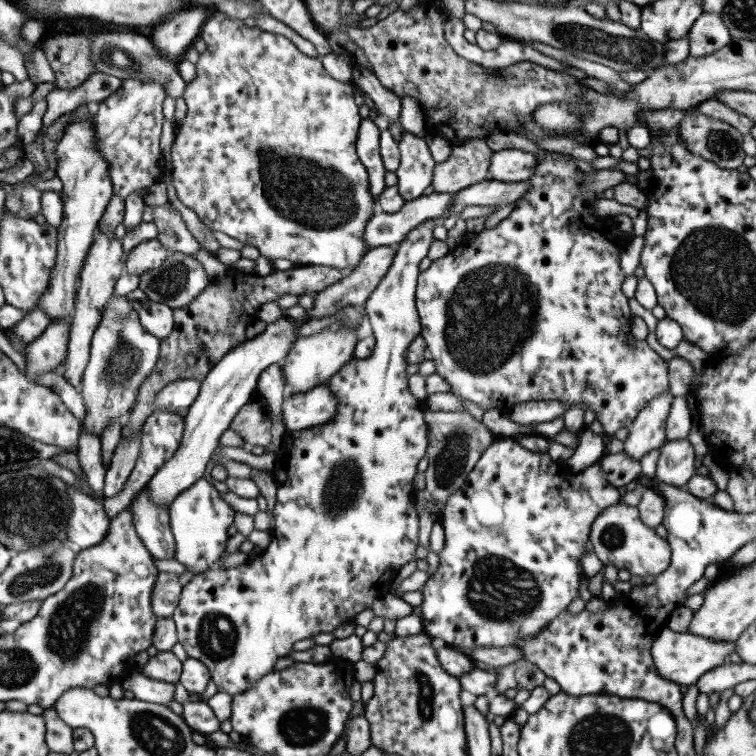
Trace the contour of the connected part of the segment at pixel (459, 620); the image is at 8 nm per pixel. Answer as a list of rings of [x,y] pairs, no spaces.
[[[498,438],[477,459],[473,469],[467,474],[461,487],[451,494],[444,503],[444,510],[440,512],[439,522],[444,532],[444,543],[439,551],[439,563],[435,572],[428,577],[424,588],[420,590],[422,601],[420,603],[422,622],[422,632],[430,638],[441,638],[445,646],[469,652],[475,647],[504,647],[513,645],[517,639],[533,637],[550,620],[559,615],[566,606],[575,599],[578,594],[579,580],[587,573],[581,571],[579,566],[579,557],[581,553],[587,550],[588,534],[591,530],[591,524],[597,517],[597,514],[621,500],[617,488],[610,486],[604,480],[597,463],[585,468],[583,471],[573,474],[567,470],[564,463],[560,463],[549,458],[548,454],[536,454],[530,452],[527,448],[521,448],[516,438]]]

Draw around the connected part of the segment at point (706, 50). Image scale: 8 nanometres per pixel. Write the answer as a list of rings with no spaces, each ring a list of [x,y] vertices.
[[[701,13],[693,22],[688,33],[689,52],[694,57],[711,54],[729,43],[728,29],[723,25],[719,14]]]

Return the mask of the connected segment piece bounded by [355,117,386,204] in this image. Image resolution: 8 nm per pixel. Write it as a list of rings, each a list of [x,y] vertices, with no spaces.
[[[360,118],[357,138],[355,142],[355,152],[357,158],[363,164],[369,180],[369,194],[375,198],[376,204],[379,194],[385,188],[385,169],[378,150],[379,130],[371,119]]]

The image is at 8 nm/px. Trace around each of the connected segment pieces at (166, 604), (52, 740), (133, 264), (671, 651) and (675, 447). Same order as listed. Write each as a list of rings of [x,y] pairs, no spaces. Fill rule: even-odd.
[[[158,572],[150,596],[151,611],[155,618],[170,617],[179,602],[181,592],[178,575],[173,572]]]
[[[53,707],[43,708],[43,713],[40,716],[44,721],[44,741],[46,742],[48,752],[66,755],[73,752],[73,728],[67,726],[65,722],[59,719]]]
[[[157,240],[141,242],[129,250],[127,258],[123,259],[123,272],[140,275],[144,270],[157,268],[167,258],[168,253]]]
[[[666,626],[656,633],[656,638],[650,648],[653,668],[659,676],[665,680],[671,680],[675,684],[689,686],[709,669],[727,662],[730,652],[735,652],[735,642],[715,642],[701,636],[693,636],[689,632],[673,632]]]
[[[665,441],[658,449],[655,480],[673,487],[681,487],[695,475],[695,455],[689,441]]]

